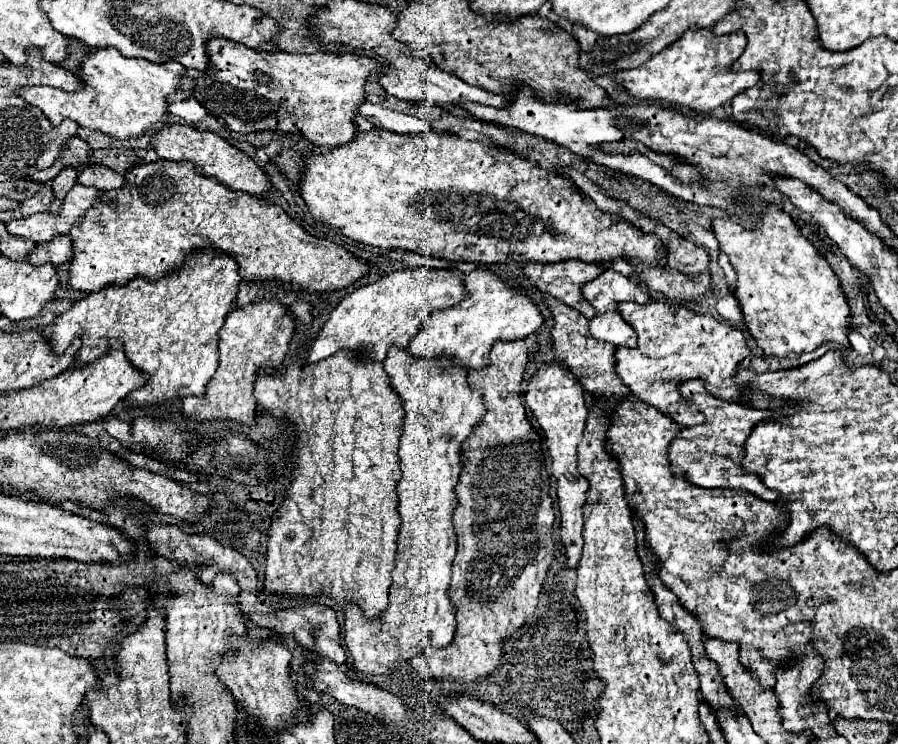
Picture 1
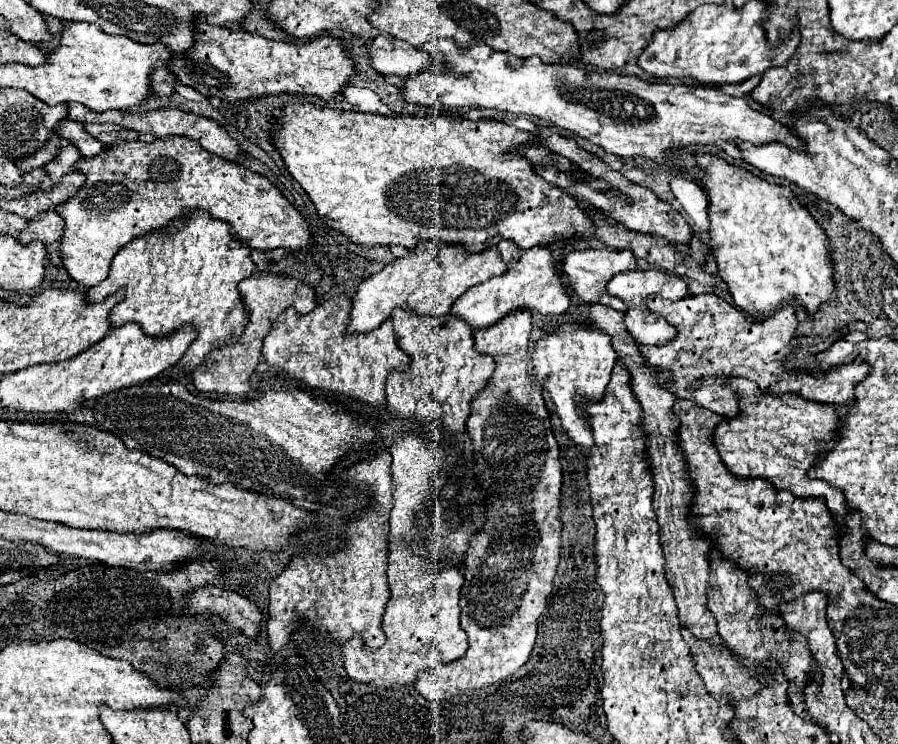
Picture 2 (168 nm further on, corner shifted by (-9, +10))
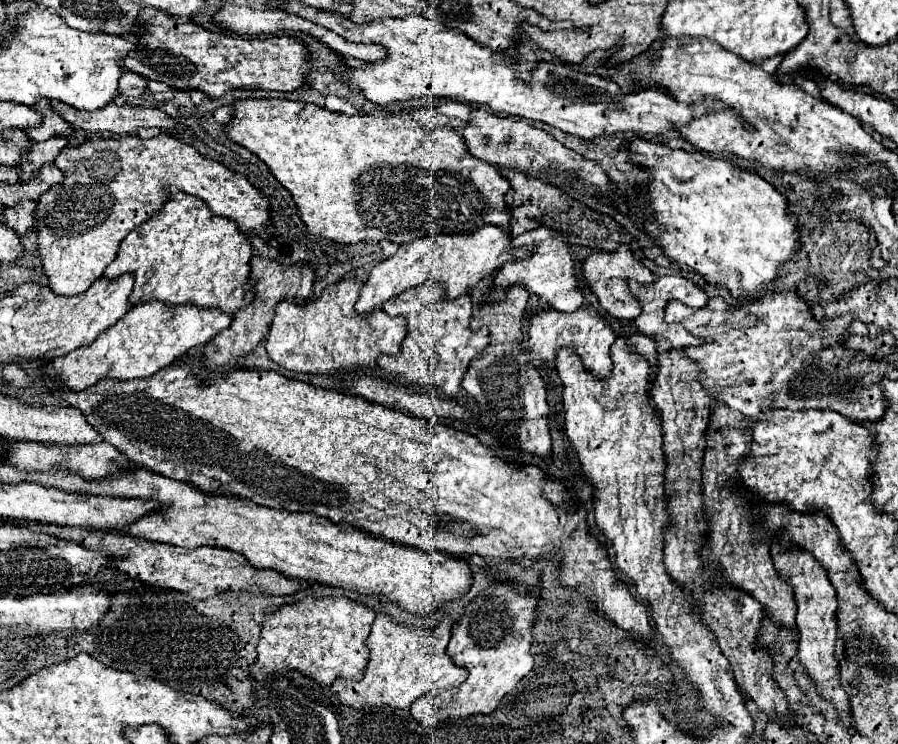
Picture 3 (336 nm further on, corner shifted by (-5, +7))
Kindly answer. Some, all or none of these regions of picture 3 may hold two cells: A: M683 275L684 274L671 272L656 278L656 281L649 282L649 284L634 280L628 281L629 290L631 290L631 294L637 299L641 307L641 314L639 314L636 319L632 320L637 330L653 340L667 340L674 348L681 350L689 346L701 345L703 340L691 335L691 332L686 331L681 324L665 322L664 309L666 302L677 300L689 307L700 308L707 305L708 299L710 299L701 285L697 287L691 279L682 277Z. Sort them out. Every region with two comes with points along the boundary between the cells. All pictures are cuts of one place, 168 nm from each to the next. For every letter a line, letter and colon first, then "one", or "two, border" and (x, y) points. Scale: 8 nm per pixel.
A: one

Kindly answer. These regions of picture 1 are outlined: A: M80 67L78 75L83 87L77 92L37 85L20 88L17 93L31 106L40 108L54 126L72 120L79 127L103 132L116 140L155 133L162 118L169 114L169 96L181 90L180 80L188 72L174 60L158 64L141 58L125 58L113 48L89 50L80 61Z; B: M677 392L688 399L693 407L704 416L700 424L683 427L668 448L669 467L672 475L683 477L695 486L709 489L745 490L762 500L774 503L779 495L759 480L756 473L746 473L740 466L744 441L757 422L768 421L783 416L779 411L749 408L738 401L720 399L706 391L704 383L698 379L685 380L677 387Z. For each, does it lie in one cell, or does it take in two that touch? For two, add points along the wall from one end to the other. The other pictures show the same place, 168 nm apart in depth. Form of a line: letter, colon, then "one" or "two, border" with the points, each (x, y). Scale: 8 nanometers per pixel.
A: one
B: one

